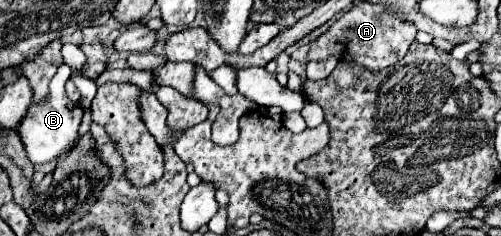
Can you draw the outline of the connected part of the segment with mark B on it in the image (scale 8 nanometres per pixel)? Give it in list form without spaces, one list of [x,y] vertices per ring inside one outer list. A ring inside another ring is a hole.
[[[59,64],[51,84],[49,84],[49,94],[45,100],[39,100],[37,104],[29,104],[25,116],[21,118],[19,122],[19,128],[17,128],[17,134],[25,146],[25,152],[29,156],[29,160],[33,164],[43,164],[43,162],[49,162],[53,158],[57,158],[65,148],[69,148],[75,138],[77,138],[77,130],[79,130],[79,124],[81,124],[81,116],[83,116],[83,110],[75,104],[69,102],[69,98],[65,96],[65,82],[69,80],[69,74],[71,74],[71,68],[67,64]]]

